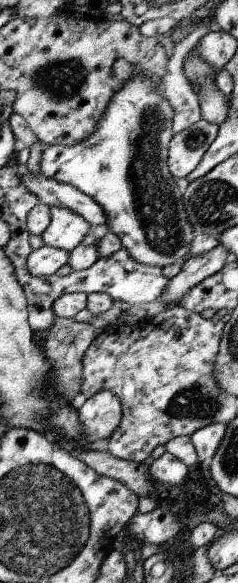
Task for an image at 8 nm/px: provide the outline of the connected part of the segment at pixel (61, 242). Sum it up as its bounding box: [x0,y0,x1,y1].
[41,207,90,252]

